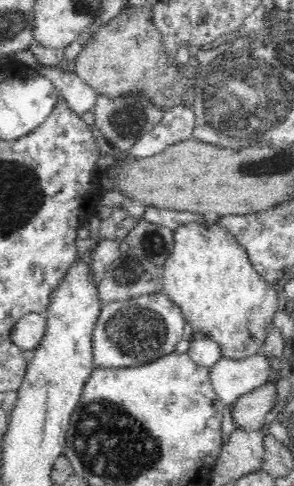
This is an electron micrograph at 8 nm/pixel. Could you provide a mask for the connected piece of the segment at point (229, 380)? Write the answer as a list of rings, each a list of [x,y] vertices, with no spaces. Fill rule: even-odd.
[[[256,354],[239,360],[221,358],[211,368],[211,378],[216,394],[229,406],[241,395],[269,383],[275,371],[277,368],[272,367],[269,359]]]

